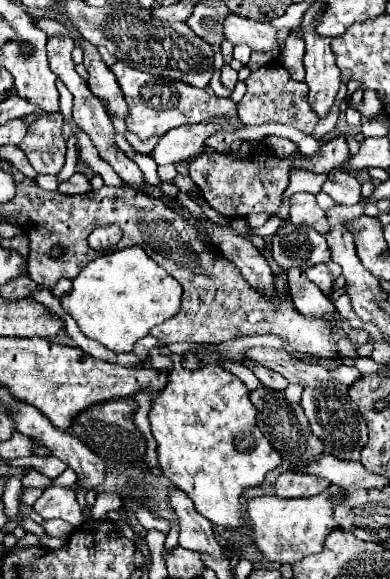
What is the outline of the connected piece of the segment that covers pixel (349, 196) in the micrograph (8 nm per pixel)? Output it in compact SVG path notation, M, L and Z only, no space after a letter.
M336 170L328 174L328 180L324 182L322 190L336 202L342 206L352 206L358 204L362 194L360 194L360 182L356 180L356 176L352 176L352 172L346 170Z

